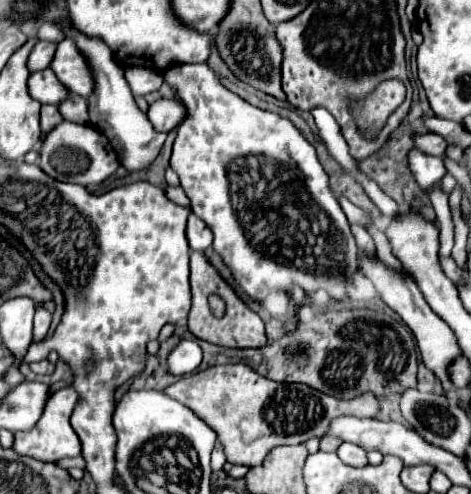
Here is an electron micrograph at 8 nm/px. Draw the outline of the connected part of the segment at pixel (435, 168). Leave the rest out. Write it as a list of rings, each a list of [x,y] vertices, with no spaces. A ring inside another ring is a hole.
[[[412,150],[408,156],[408,162],[416,176],[417,183],[424,190],[432,188],[446,174],[444,162],[440,158],[424,154],[420,150]]]

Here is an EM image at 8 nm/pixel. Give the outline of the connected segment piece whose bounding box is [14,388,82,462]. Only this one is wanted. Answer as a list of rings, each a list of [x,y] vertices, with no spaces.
[[[62,388],[58,392],[54,392],[44,408],[42,418],[38,420],[38,424],[30,430],[30,432],[16,432],[14,434],[14,450],[18,454],[24,456],[32,456],[36,460],[44,460],[44,462],[58,462],[60,458],[66,456],[80,456],[80,440],[76,436],[76,432],[70,426],[70,416],[72,410],[76,408],[78,402],[78,394],[72,388]]]

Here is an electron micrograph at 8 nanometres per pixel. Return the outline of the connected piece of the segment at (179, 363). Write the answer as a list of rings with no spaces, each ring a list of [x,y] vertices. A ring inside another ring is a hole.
[[[182,338],[166,358],[166,368],[174,376],[184,376],[192,374],[200,366],[200,362],[202,362],[202,350],[198,342]]]

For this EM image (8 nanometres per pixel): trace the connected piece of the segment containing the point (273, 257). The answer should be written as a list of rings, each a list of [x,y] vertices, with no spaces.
[[[206,64],[168,68],[164,72],[164,82],[188,110],[186,120],[178,126],[170,166],[190,198],[192,212],[214,232],[212,248],[220,252],[224,262],[232,268],[244,292],[254,300],[264,300],[272,290],[290,292],[292,284],[300,284],[306,294],[324,288],[332,300],[344,300],[346,280],[358,270],[358,246],[346,214],[328,188],[328,174],[320,166],[314,146],[288,118],[260,110],[224,88],[220,78]]]

